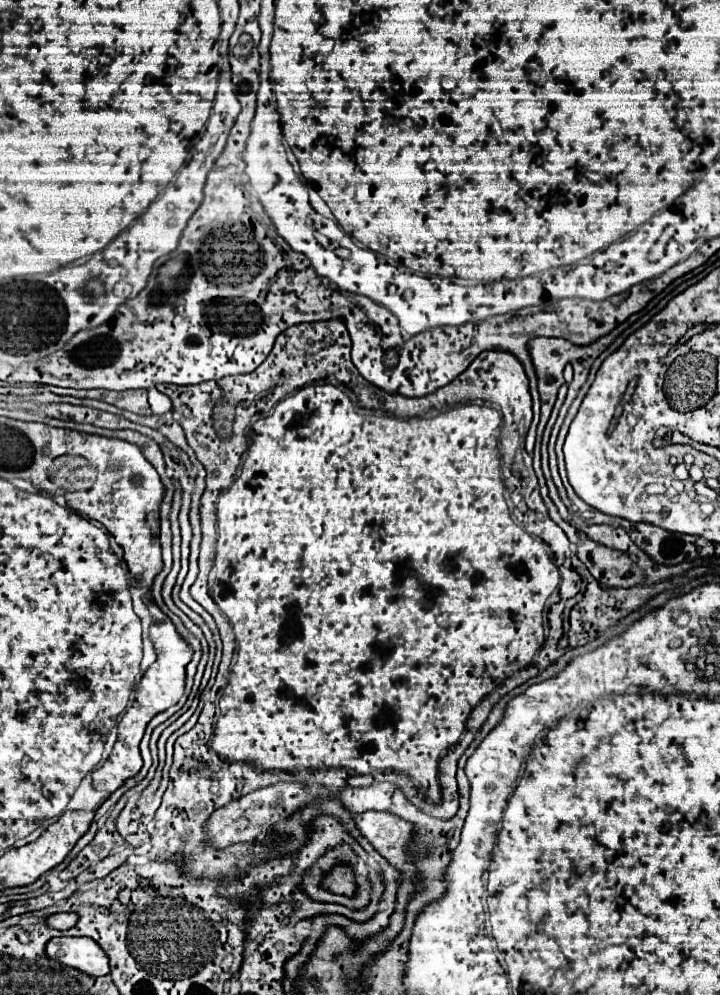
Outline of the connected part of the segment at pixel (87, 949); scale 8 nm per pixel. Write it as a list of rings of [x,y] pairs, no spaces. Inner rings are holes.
[[[52,938],[46,946],[46,954],[90,976],[108,974],[108,958],[92,938]]]

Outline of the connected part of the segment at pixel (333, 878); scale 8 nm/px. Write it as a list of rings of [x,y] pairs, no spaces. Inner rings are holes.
[[[336,864],[336,866],[332,866],[326,872],[326,876],[322,878],[322,888],[330,890],[334,894],[344,894],[344,896],[352,898],[354,892],[356,892],[354,870],[348,864]]]

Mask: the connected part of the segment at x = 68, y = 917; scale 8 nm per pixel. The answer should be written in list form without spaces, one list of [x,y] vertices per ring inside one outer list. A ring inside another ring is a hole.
[[[74,912],[52,914],[52,916],[48,918],[48,922],[50,922],[50,926],[56,928],[56,930],[70,930],[72,926],[76,926],[76,922],[78,922],[78,914],[74,914]]]

